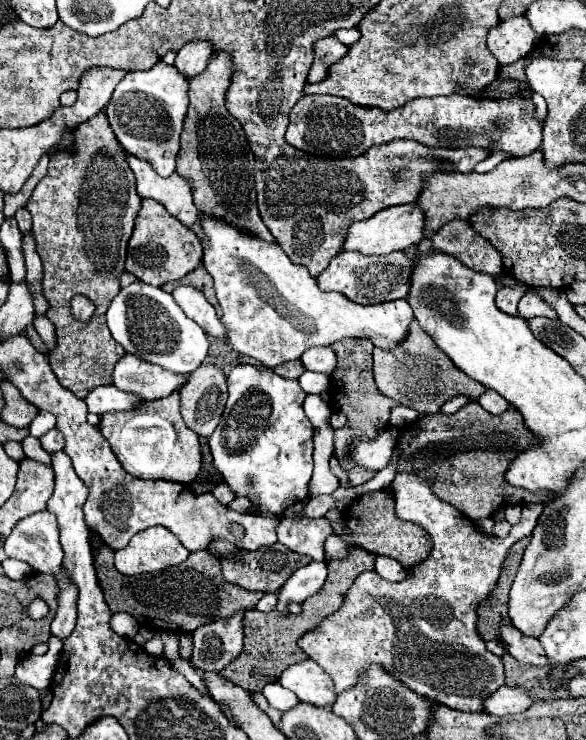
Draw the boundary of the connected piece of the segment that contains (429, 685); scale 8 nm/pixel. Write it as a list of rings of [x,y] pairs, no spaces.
[[[396,474],[390,488],[396,502],[396,516],[400,520],[414,522],[428,532],[428,536],[432,538],[432,554],[428,556],[426,562],[408,570],[408,578],[404,582],[384,580],[376,571],[362,572],[346,592],[342,608],[336,610],[326,620],[322,620],[320,626],[306,632],[302,640],[298,640],[298,646],[308,658],[312,658],[318,666],[322,666],[332,676],[336,694],[344,692],[346,688],[352,688],[358,682],[360,668],[366,668],[366,664],[376,662],[384,666],[390,674],[394,674],[398,680],[402,680],[408,688],[412,688],[422,696],[428,696],[438,704],[444,704],[460,712],[484,712],[484,700],[500,686],[504,686],[506,680],[504,680],[502,658],[488,652],[484,640],[478,636],[476,608],[494,590],[500,576],[502,562],[510,546],[520,538],[530,536],[544,506],[526,504],[526,510],[522,510],[522,520],[520,524],[511,527],[510,536],[490,540],[480,532],[476,532],[470,518],[462,516],[452,504],[436,498],[430,492],[430,484],[418,480],[418,476]]]

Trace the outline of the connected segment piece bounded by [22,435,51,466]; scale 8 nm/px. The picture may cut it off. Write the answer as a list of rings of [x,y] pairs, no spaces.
[[[29,435],[22,441],[26,457],[51,466],[51,456],[41,446],[39,439]]]

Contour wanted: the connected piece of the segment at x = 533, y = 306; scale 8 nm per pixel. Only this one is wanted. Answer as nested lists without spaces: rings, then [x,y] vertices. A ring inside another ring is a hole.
[[[526,292],[520,300],[520,308],[518,308],[520,316],[530,320],[530,318],[536,318],[536,316],[546,316],[546,318],[554,318],[554,314],[550,316],[552,308],[546,300],[542,300],[536,292]]]

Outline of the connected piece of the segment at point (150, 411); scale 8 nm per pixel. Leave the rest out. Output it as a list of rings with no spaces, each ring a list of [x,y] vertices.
[[[178,392],[174,396],[166,396],[160,400],[146,402],[146,408],[140,408],[138,412],[106,412],[100,420],[100,432],[110,442],[112,452],[124,466],[124,470],[136,478],[142,480],[168,480],[178,484],[190,484],[198,472],[200,472],[200,442],[190,428],[186,428],[182,416],[180,416],[180,396]]]

